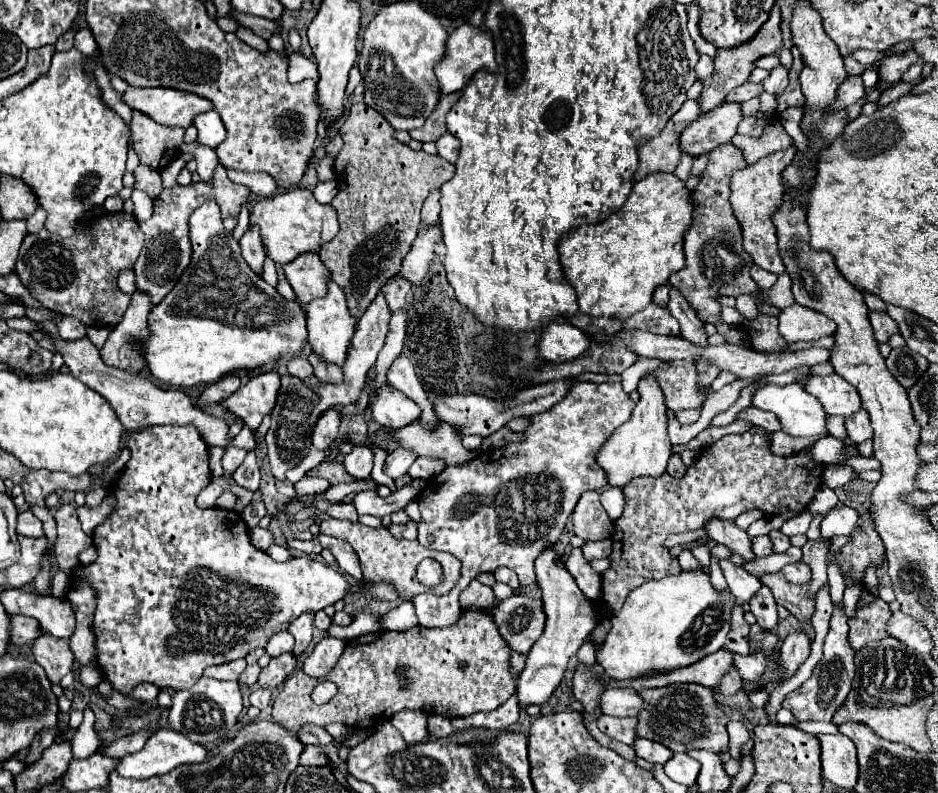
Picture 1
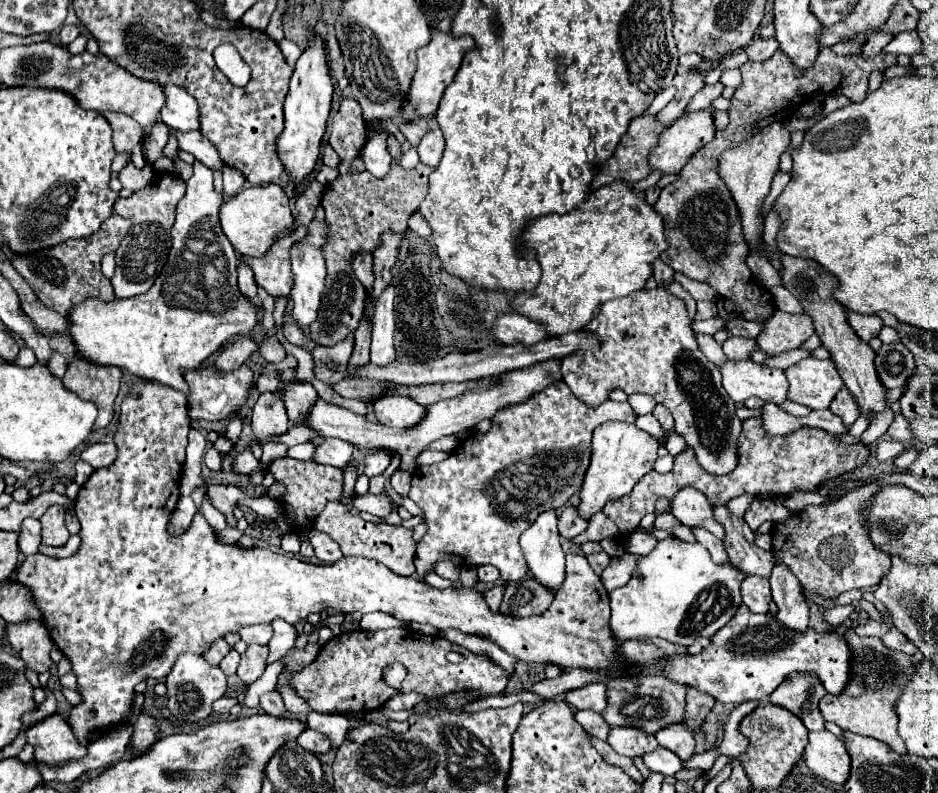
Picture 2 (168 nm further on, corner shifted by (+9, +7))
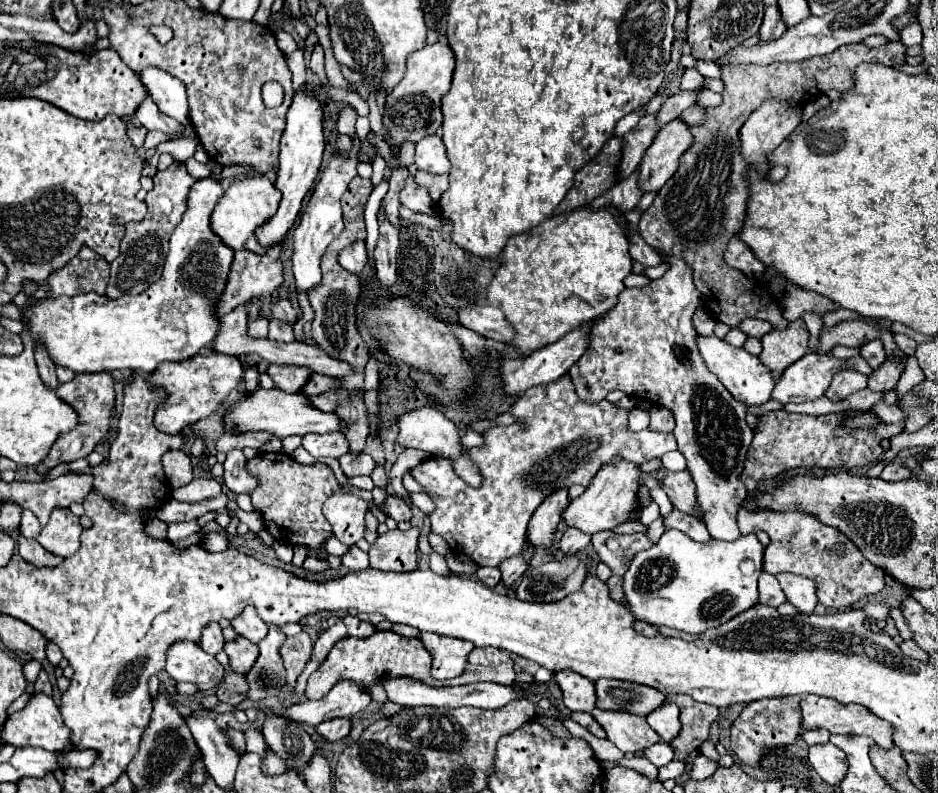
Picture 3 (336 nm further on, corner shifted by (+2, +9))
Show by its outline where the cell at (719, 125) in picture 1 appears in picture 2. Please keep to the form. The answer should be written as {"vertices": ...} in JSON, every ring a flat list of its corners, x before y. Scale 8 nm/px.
{"vertices":[[711,108,683,114,677,122,659,134,657,146,649,154,651,170,663,174,677,174,685,162,715,136]]}

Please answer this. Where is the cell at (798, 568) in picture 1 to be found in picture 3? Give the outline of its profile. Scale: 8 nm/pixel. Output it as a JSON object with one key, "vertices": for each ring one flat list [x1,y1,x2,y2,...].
{"vertices":[[778,574,776,578,778,578,778,582,786,594,786,600,800,614,812,614,814,612,814,608,818,604,816,582,802,578,802,576,796,576,796,574]]}

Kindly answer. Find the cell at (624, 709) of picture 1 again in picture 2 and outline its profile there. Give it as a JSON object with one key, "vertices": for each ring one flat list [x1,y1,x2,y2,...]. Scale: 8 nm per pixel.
{"vertices":[[593,682,593,684,585,684,583,688,575,688,565,692,565,700,571,708,583,710,595,710,595,712,603,712,603,708,607,706,607,696,605,696,605,684,601,682]]}

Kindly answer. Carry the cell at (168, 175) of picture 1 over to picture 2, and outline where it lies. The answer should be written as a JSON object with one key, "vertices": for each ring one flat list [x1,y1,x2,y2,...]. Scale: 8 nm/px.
{"vertices":[[173,84,161,86,165,92,165,108,161,108,161,120,177,128,181,132,197,130,199,128,199,106,183,88,177,88]]}

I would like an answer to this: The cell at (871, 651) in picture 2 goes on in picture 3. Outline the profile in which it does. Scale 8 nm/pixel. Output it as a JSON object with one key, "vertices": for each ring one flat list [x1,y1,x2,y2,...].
{"vertices":[[804,696,800,708,802,708,802,728,804,730,826,728,832,734,860,734,860,736,872,738,884,750,894,748,894,740,892,740,894,728,886,720,878,718,876,714,872,714,868,708,864,708,860,704,840,704,840,702,834,702,832,698,824,698,824,696]]}

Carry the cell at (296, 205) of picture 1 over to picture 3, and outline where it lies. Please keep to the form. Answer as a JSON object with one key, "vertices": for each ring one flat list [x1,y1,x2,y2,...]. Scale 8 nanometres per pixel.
{"vertices":[[254,174,242,180,238,178,216,204,216,210,212,212,212,230,216,230,216,234,220,234,220,238,224,238,232,250,244,250,246,240,252,238,256,230,276,214,280,198,280,190,268,180,268,176]]}

